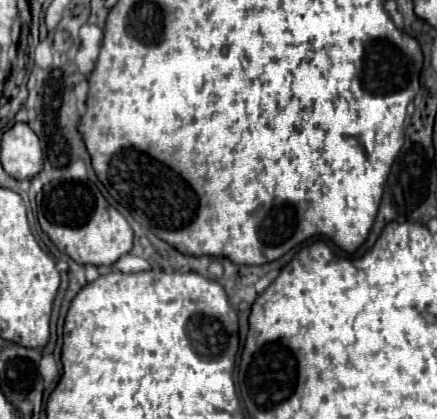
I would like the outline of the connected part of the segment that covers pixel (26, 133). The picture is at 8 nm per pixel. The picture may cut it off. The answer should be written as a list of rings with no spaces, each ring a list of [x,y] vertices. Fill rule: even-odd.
[[[15,123],[1,141],[1,163],[13,179],[33,179],[43,169],[39,137],[27,123]]]

